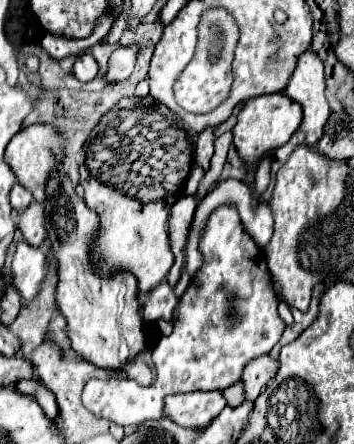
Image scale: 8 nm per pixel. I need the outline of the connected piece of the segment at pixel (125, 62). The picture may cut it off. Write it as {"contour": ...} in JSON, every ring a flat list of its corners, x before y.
{"contour":[[135,46,117,48,109,58,109,68,107,68,107,74,105,74,107,84,121,82,121,80,129,78,129,74,133,72,133,66,135,66,135,58,137,58]]}

